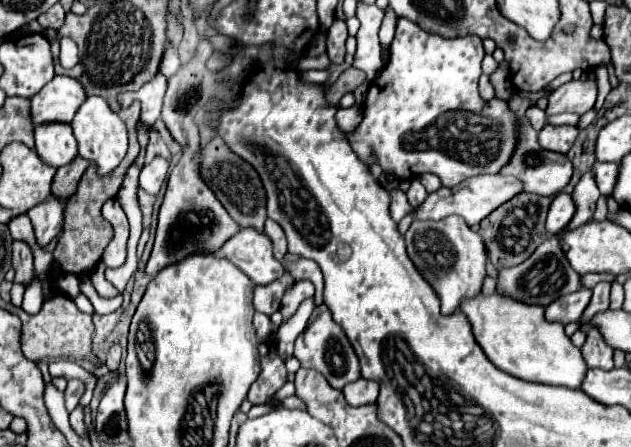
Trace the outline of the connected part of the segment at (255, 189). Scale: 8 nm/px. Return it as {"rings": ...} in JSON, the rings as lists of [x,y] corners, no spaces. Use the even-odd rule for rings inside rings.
{"rings":[[[221,137],[211,139],[201,149],[201,177],[211,187],[211,191],[217,195],[217,199],[223,203],[227,213],[233,217],[233,221],[241,227],[255,227],[263,231],[263,223],[267,221],[267,209],[265,209],[265,189],[261,179],[257,177],[257,171],[253,165],[245,163],[241,157],[237,157],[233,151],[229,151],[227,143]]]}

